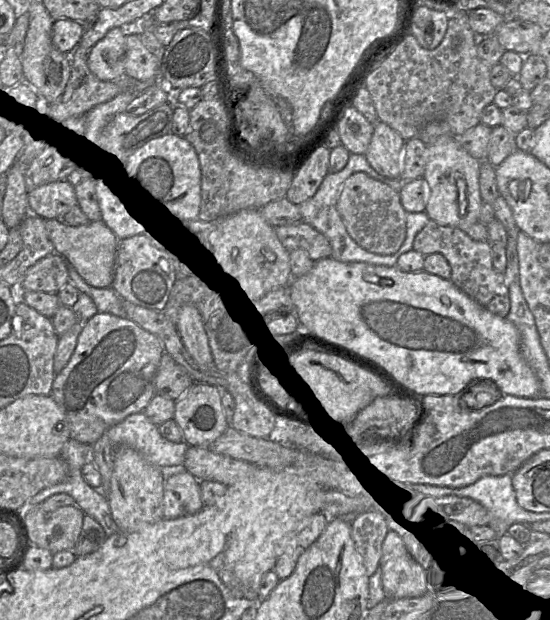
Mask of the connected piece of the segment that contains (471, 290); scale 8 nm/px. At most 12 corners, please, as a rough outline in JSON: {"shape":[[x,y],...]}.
{"shape":[[430,219],[413,250],[442,254],[452,283],[491,313],[511,308],[490,241]]}

